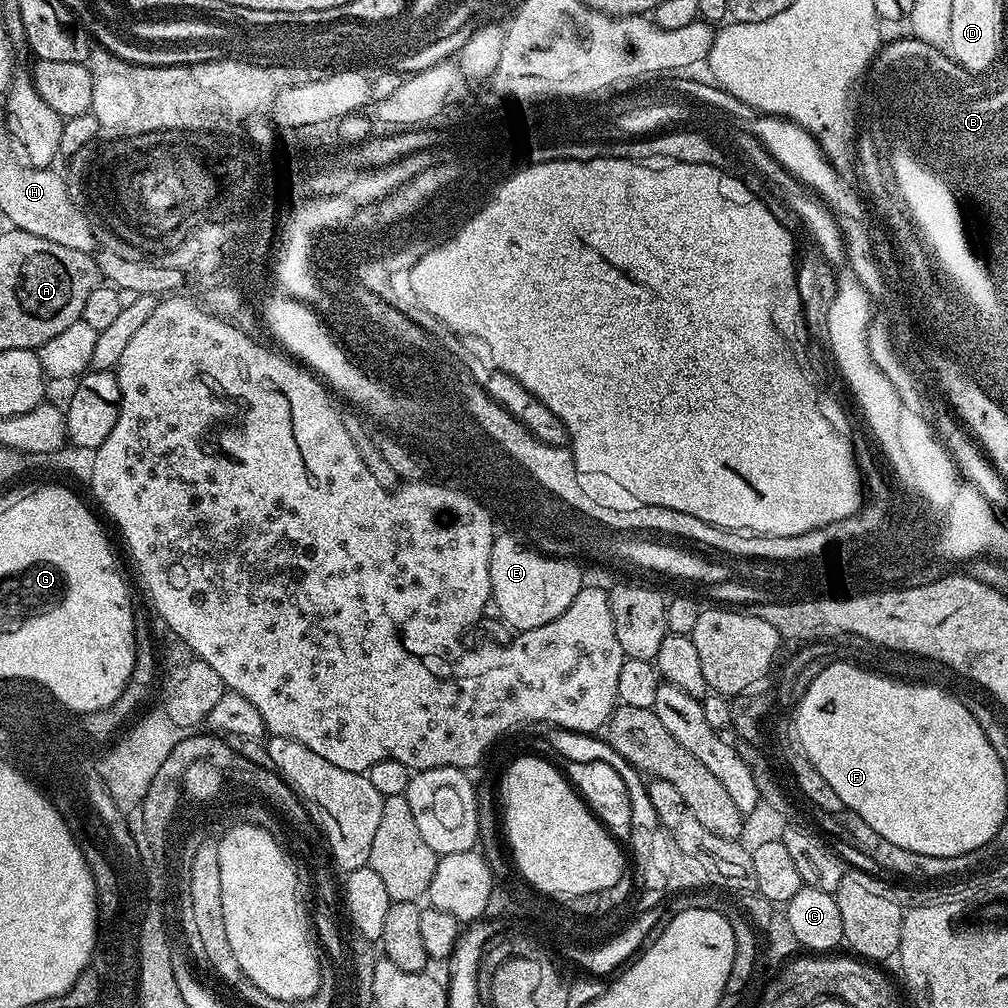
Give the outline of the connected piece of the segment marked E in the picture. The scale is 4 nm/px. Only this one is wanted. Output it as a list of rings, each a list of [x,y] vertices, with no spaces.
[[[500,534],[490,550],[490,586],[499,619],[517,633],[546,626],[565,612],[585,587],[586,576],[572,558],[547,555],[527,543],[519,544],[512,536]]]

